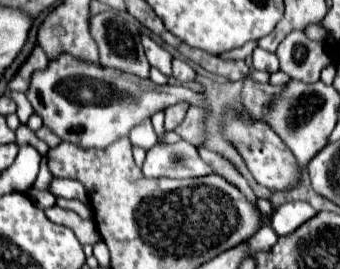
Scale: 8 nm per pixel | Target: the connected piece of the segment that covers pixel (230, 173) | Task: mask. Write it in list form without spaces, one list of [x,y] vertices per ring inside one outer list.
[[[200,148],[200,156],[202,156],[202,160],[204,160],[206,164],[210,164],[210,168],[212,168],[214,174],[218,174],[218,176],[222,176],[224,180],[228,180],[230,184],[234,184],[234,186],[246,196],[248,202],[250,202],[250,200],[256,202],[256,196],[254,196],[252,188],[248,186],[248,182],[236,172],[236,168],[234,168],[228,160],[224,160],[222,156],[218,156],[218,154],[210,152],[210,150],[204,150],[204,148]]]

